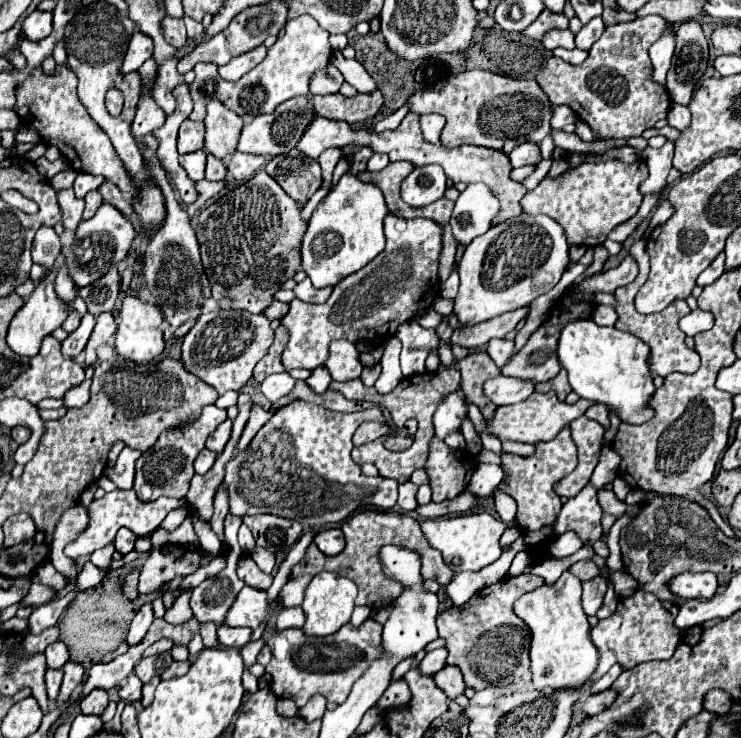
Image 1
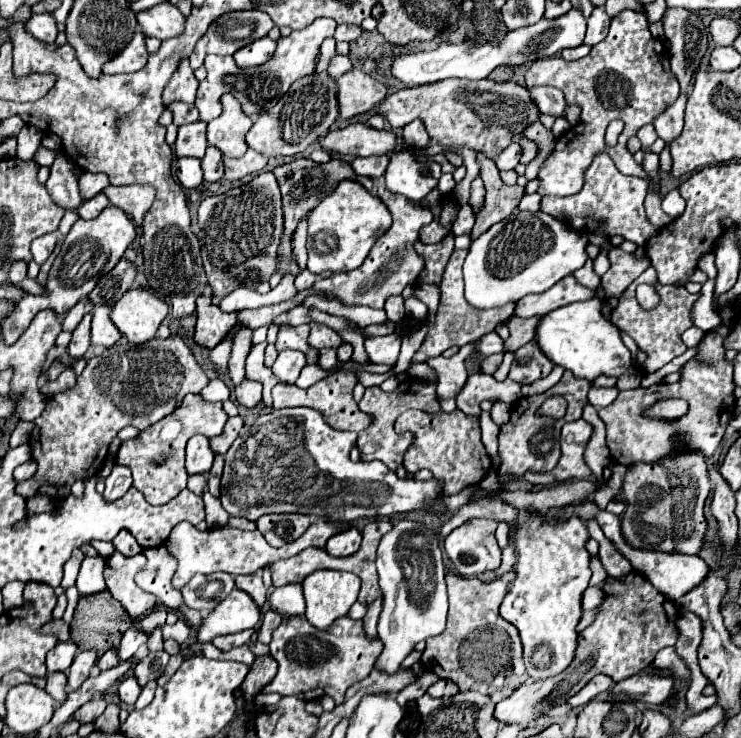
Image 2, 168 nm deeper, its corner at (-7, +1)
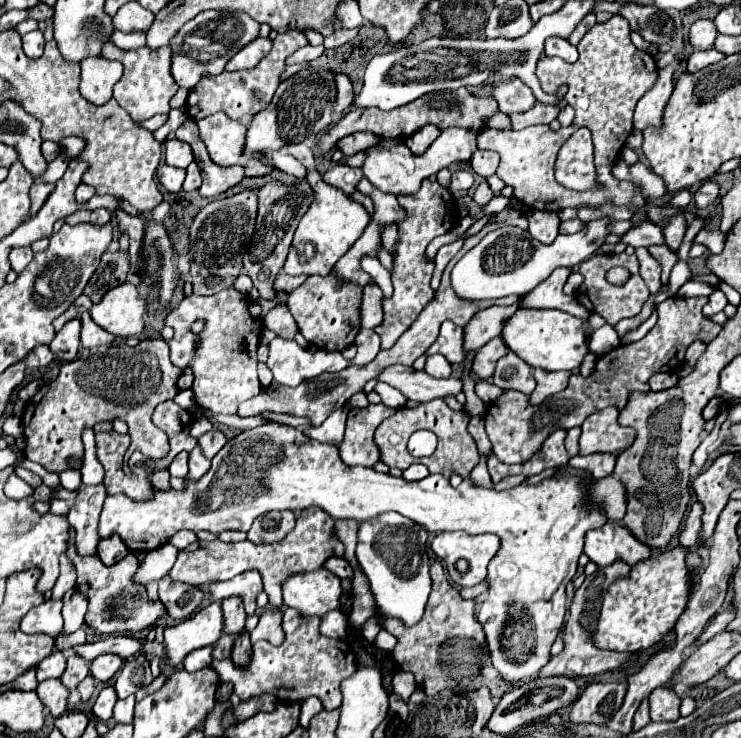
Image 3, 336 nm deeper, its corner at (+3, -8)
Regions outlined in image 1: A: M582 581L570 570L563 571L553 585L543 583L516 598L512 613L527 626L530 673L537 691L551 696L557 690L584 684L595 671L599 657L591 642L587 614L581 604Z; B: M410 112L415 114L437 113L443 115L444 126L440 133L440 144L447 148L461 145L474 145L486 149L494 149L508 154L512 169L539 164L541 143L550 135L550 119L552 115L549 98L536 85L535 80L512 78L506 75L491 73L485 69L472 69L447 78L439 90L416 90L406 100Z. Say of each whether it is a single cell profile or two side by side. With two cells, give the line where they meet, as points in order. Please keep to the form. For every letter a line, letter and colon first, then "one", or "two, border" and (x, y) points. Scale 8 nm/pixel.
A: one
B: two, border (537, 144), (529, 141), (522, 142), (507, 153)

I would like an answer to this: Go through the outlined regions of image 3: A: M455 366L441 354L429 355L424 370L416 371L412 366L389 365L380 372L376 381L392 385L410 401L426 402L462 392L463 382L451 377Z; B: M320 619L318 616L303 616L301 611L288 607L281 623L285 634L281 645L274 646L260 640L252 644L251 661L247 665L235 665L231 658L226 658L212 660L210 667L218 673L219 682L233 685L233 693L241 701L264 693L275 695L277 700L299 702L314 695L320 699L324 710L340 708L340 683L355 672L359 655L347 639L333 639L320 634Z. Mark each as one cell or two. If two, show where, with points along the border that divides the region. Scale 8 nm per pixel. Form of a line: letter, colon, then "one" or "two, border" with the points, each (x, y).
A: two, border (422, 370), (431, 376), (450, 377)
B: one

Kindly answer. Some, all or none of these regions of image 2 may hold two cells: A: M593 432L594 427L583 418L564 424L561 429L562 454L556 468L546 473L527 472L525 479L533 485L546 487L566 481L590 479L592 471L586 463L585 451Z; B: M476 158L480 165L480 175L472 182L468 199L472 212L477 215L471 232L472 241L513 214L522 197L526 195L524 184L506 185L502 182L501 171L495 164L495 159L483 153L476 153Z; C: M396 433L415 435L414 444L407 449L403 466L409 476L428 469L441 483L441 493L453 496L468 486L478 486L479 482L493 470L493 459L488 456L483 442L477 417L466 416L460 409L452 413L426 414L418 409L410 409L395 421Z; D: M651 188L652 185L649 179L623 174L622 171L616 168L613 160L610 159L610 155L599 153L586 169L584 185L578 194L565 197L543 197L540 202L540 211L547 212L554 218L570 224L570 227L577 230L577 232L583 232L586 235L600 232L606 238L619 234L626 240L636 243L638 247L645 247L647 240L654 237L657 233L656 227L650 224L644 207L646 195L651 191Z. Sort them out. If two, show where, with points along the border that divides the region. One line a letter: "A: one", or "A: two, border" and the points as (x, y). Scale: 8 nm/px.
A: one
B: two, border (479, 176), (486, 193), (483, 207), (477, 215)
C: one
D: one

